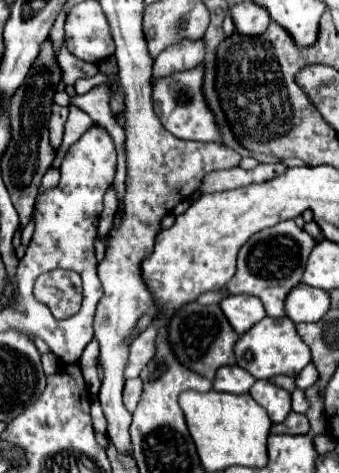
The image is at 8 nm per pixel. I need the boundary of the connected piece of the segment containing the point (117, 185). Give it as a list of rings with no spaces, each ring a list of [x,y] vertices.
[[[102,83],[92,88],[84,95],[75,95],[72,103],[84,110],[94,122],[100,122],[100,126],[108,130],[108,134],[114,140],[116,154],[118,154],[118,166],[116,166],[116,178],[112,182],[112,188],[118,198],[118,212],[114,216],[112,228],[118,230],[122,224],[122,214],[124,214],[124,196],[126,196],[126,148],[124,148],[124,128],[119,124],[117,118],[110,110],[110,84]]]

